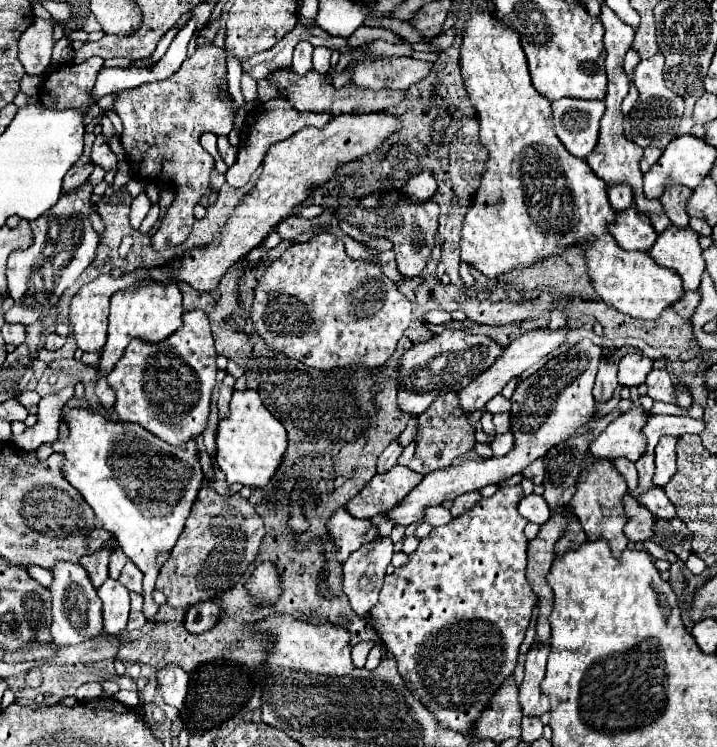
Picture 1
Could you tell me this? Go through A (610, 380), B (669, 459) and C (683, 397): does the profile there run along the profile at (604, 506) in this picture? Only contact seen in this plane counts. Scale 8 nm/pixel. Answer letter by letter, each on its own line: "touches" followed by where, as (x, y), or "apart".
A: apart
B: apart
C: apart

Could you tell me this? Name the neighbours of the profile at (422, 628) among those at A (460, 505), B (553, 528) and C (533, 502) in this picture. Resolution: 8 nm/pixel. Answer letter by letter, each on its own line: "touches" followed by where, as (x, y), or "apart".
A: touches (467, 509)
B: touches (525, 572)
C: touches (518, 510)

